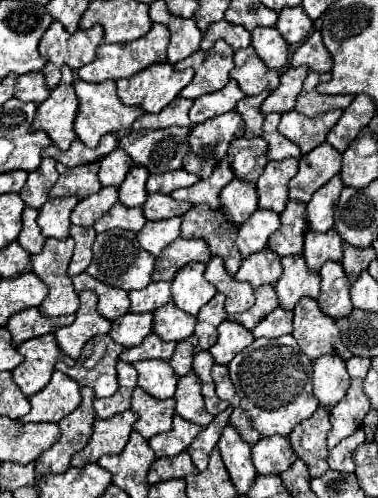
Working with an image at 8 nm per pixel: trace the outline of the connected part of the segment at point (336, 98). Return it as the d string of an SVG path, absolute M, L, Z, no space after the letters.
M310 71L306 81L304 81L304 87L296 99L296 111L306 115L306 117L318 117L322 115L324 111L334 111L334 109L346 109L354 95L320 95L316 91L316 85L320 81L328 81L330 75L328 73L314 73Z

